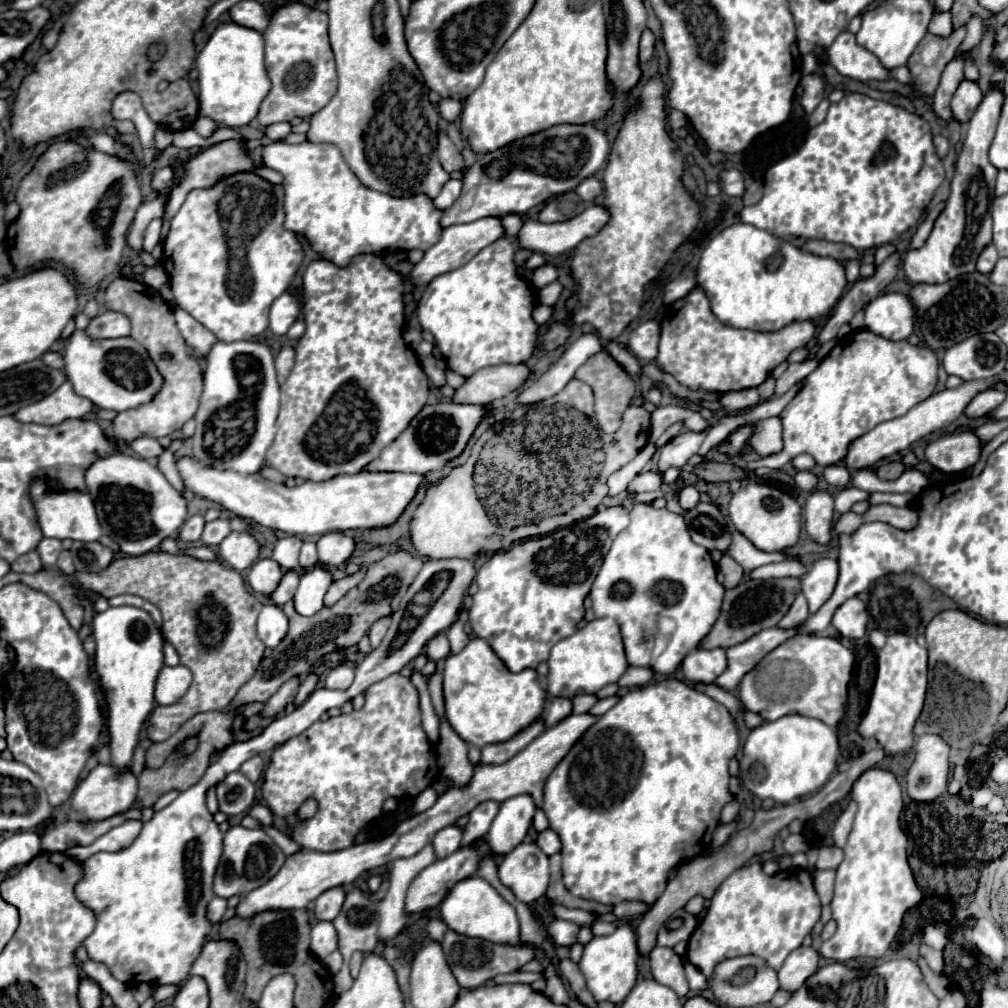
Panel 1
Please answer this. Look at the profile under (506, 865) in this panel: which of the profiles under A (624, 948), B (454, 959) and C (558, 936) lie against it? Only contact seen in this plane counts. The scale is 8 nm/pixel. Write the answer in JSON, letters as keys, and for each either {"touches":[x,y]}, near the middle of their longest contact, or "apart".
{"A":"apart","B":"apart","C":"apart"}

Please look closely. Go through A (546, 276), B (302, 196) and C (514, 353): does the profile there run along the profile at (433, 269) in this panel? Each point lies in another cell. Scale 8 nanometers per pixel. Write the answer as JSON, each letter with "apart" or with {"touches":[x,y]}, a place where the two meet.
{"A":"apart","B":{"touches":[437,242]},"C":{"touches":[461,264]}}

